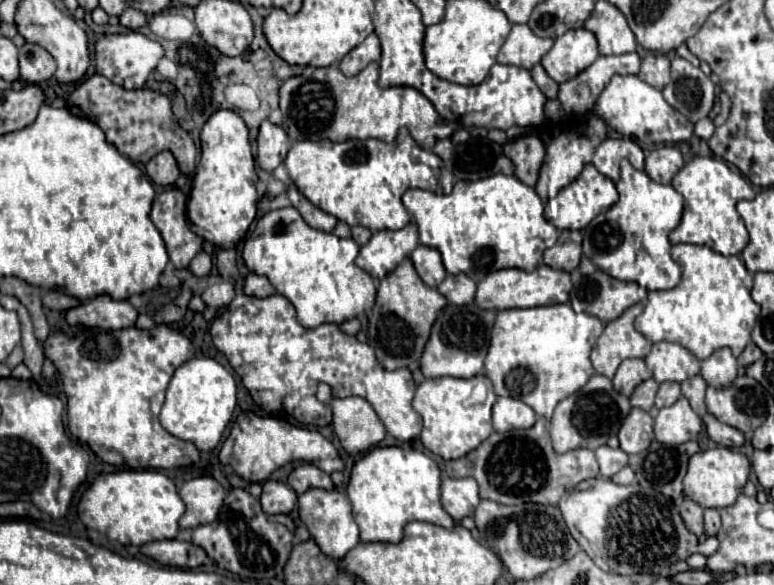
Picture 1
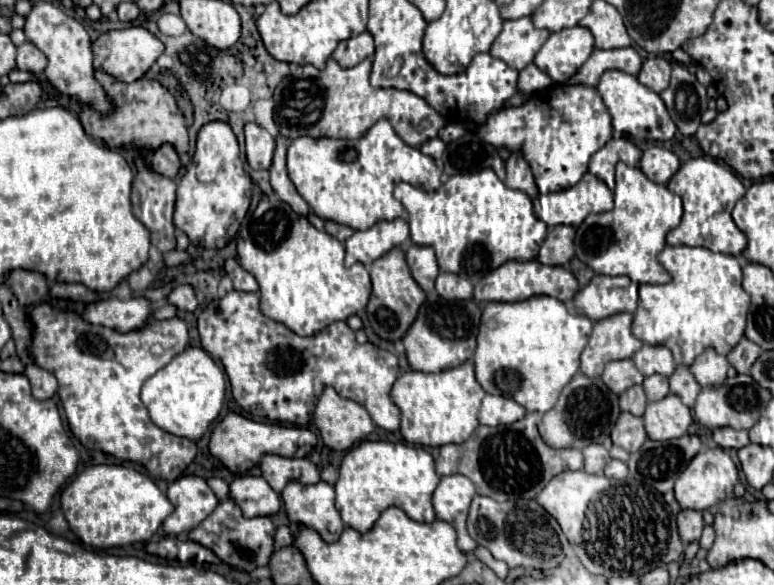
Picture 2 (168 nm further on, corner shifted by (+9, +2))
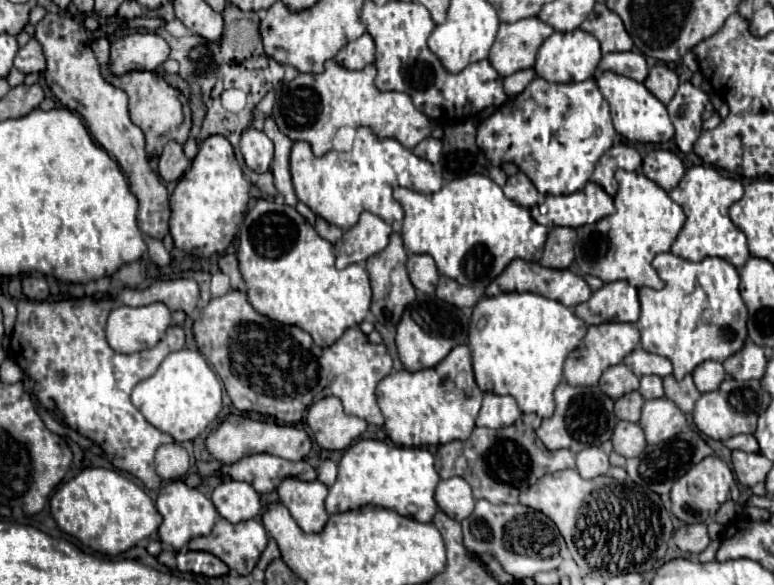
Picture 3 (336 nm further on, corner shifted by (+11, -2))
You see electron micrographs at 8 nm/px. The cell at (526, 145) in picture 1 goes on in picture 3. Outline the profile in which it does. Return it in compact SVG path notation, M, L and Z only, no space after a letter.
M516 173L516 175L508 177L504 191L506 191L508 199L514 199L514 203L518 203L520 207L526 207L526 209L545 201L545 196L538 192L524 173Z

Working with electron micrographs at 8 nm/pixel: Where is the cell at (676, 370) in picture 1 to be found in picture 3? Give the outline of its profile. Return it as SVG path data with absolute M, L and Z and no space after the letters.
M636 347L626 359L624 363L634 371L634 375L644 377L644 375L658 375L658 377L666 377L672 373L672 363L662 357L662 355L654 355L644 351L642 347Z

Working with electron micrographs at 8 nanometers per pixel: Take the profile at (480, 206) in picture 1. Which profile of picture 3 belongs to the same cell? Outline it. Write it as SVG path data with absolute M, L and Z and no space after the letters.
M486 175L454 179L430 195L398 187L394 199L404 209L404 247L412 253L432 255L440 275L476 291L484 291L512 259L536 261L536 252L546 243L546 227L532 219L530 209L512 203Z

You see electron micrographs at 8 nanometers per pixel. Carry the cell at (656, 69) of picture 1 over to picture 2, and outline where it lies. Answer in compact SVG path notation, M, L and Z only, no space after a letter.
M648 57L642 63L638 81L656 93L664 91L670 83L670 63L664 57Z

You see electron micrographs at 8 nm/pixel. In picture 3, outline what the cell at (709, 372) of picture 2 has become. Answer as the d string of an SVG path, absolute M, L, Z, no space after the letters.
M704 361L700 363L692 377L694 377L694 383L698 387L700 393L708 393L708 391L716 391L720 387L720 383L724 381L724 367L722 363L716 363L716 361Z

